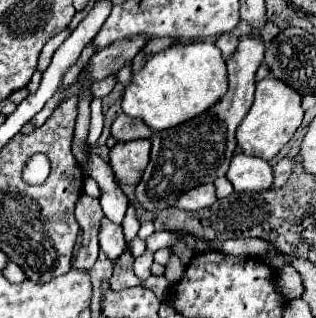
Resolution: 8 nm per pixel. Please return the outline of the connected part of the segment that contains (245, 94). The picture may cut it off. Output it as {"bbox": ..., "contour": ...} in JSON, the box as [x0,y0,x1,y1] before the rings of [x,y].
{"bbox":[134,35,266,213],"contour":[[[252,35],[240,37],[236,53],[226,61],[228,93],[224,99],[206,113],[194,117],[194,121],[186,121],[178,127],[154,133],[150,163],[134,191],[138,205],[152,213],[166,211],[174,207],[174,201],[178,201],[182,193],[188,193],[190,187],[214,183],[214,179],[226,175],[230,157],[236,149],[236,129],[244,121],[254,99],[254,75],[260,67],[260,61],[264,59],[264,49],[266,47],[260,39],[254,39]]]}

